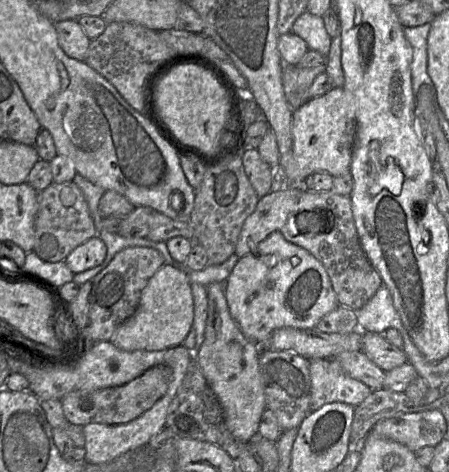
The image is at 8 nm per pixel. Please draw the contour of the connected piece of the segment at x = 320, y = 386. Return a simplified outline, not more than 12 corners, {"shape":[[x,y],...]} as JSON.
{"shape":[[336,359],[309,360],[310,412],[372,393]]}

